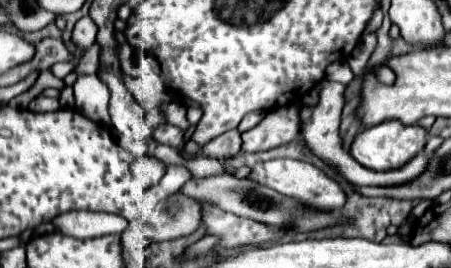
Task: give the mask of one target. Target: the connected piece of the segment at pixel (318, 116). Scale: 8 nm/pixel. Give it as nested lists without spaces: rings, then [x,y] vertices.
[[[324,80],[324,88],[322,88],[322,98],[318,100],[316,106],[306,106],[300,104],[300,114],[302,114],[302,138],[308,144],[308,148],[322,158],[328,164],[334,164],[342,176],[346,180],[350,180],[352,184],[360,184],[360,186],[402,186],[402,182],[412,182],[414,178],[418,178],[418,174],[422,174],[422,170],[426,170],[426,166],[430,164],[430,158],[420,152],[418,156],[414,156],[406,166],[398,168],[398,170],[388,170],[388,172],[374,172],[374,170],[366,170],[362,164],[358,164],[348,152],[342,150],[340,144],[340,136],[338,136],[338,126],[340,126],[340,112],[344,106],[344,88],[338,82],[332,80]]]

